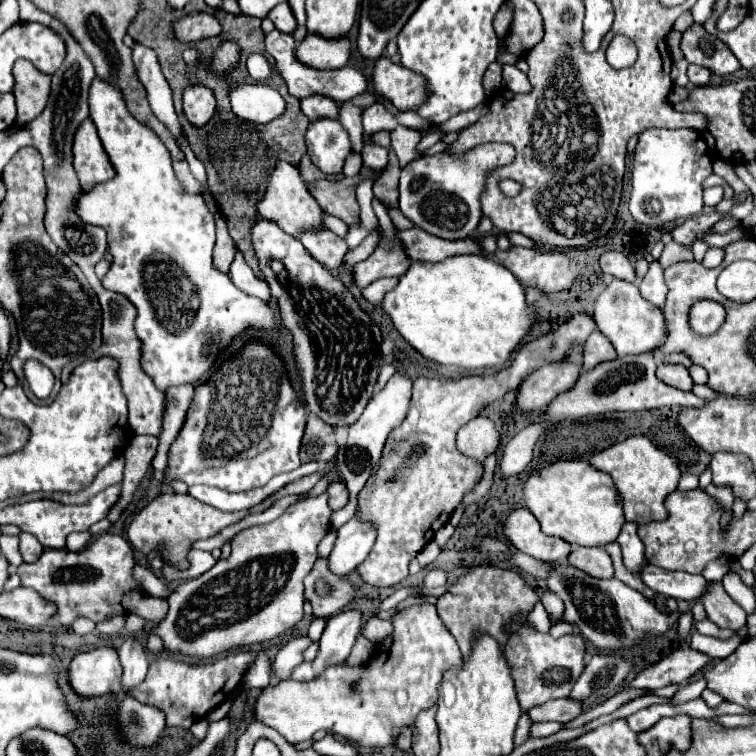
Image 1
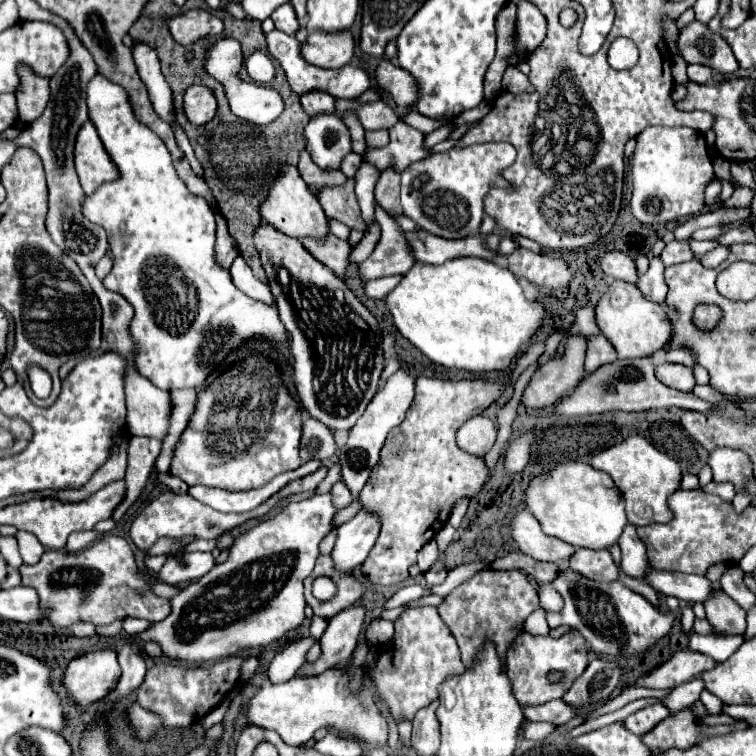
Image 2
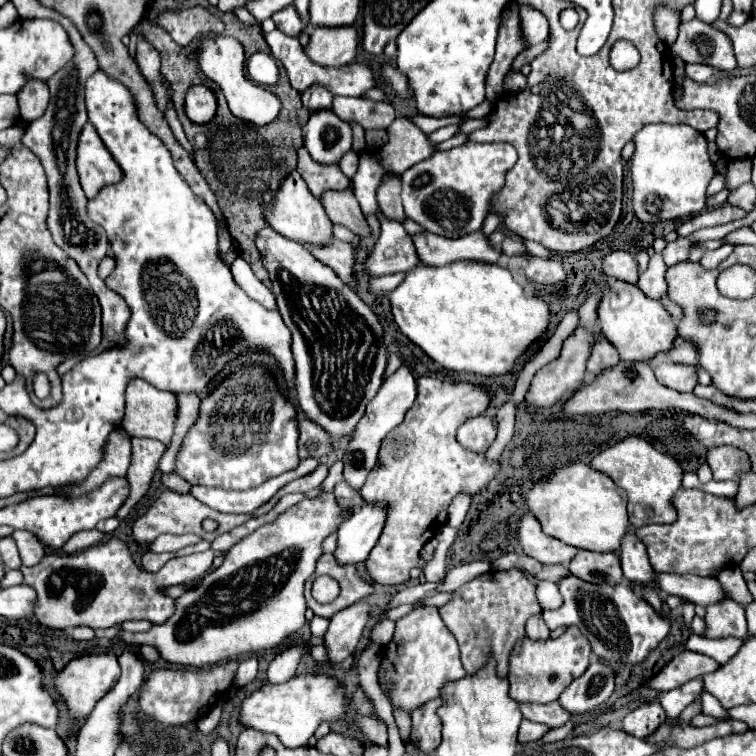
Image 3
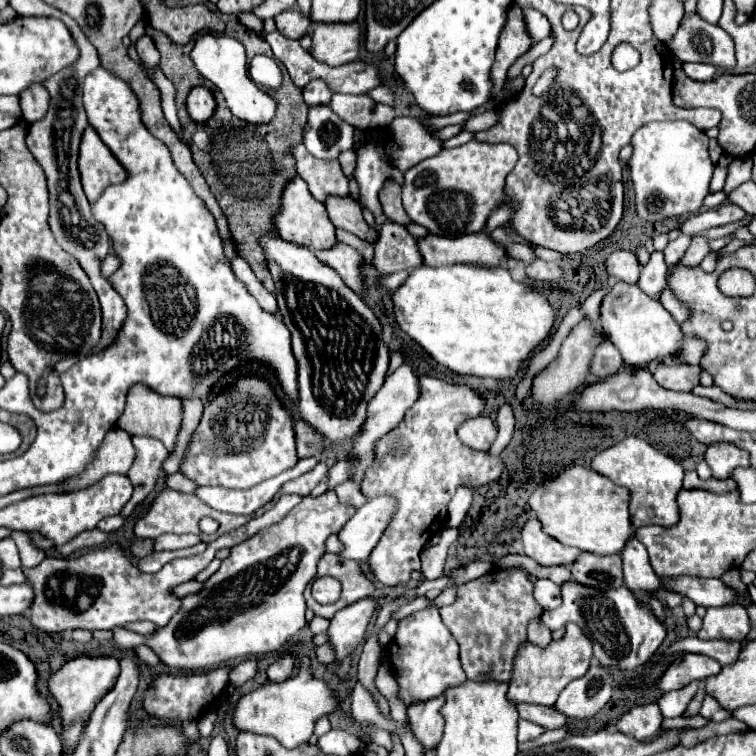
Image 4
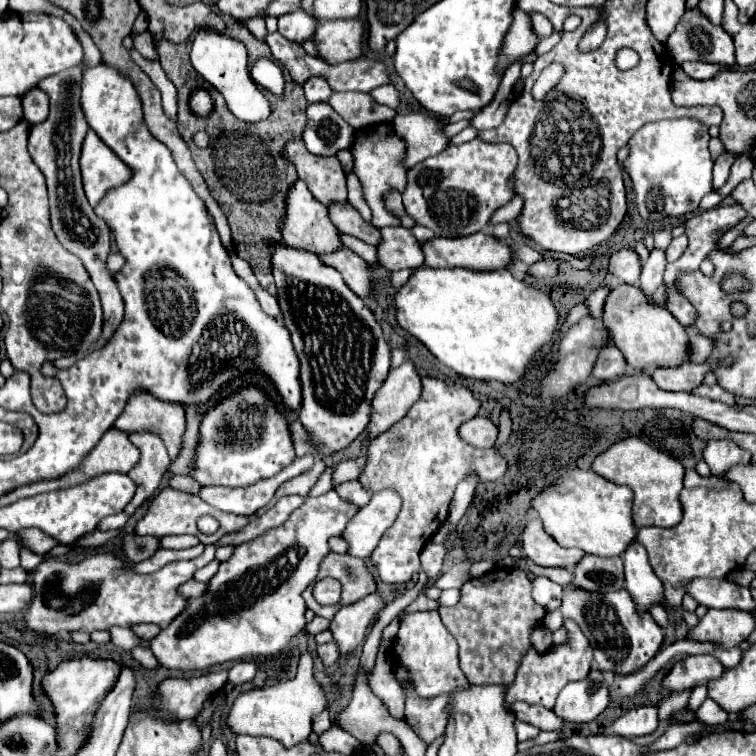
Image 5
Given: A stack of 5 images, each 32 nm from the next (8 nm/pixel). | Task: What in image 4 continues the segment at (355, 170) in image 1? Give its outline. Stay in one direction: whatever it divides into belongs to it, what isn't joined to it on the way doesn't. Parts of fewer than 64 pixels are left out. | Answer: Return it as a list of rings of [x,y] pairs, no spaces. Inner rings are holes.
[[[346,150],[344,156],[340,156],[338,160],[340,160],[344,174],[354,174],[354,170],[356,170],[356,152],[354,150]]]

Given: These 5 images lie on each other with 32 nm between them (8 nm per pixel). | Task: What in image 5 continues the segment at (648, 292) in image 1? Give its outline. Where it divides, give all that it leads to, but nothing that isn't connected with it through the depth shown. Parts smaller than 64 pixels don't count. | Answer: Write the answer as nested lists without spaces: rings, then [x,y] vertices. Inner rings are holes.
[[[652,250],[650,258],[646,260],[646,264],[642,266],[642,274],[640,274],[640,288],[646,294],[656,292],[656,288],[660,288],[660,284],[664,284],[664,268],[666,268],[666,258],[664,258],[664,250]]]

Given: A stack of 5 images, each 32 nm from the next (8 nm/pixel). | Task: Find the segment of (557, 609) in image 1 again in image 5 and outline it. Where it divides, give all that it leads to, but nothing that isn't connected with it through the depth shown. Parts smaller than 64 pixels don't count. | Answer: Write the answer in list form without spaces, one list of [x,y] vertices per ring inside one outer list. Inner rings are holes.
[[[534,578],[532,582],[534,590],[532,590],[532,598],[542,606],[546,608],[548,612],[550,610],[556,610],[560,606],[560,596],[562,596],[562,586],[560,584],[554,584],[552,580],[548,578]]]

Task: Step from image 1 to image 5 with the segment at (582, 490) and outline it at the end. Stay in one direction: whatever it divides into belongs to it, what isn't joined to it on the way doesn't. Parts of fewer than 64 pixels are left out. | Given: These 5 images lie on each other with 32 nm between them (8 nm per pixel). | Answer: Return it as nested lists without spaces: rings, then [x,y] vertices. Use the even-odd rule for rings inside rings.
[[[566,470],[556,482],[546,486],[532,498],[532,508],[540,516],[544,530],[562,546],[576,546],[586,554],[620,556],[634,540],[636,528],[632,524],[632,490],[616,486],[592,470]]]

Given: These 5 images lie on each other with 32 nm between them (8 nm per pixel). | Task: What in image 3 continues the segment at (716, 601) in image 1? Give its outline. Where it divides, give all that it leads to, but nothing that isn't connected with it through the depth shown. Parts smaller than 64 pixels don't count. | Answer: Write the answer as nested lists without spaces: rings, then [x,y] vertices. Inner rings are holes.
[[[732,598],[722,600],[720,604],[710,604],[706,608],[706,618],[704,620],[706,620],[706,626],[708,626],[708,630],[704,632],[704,636],[712,636],[712,638],[728,638],[728,636],[744,638],[746,636],[746,612]]]

